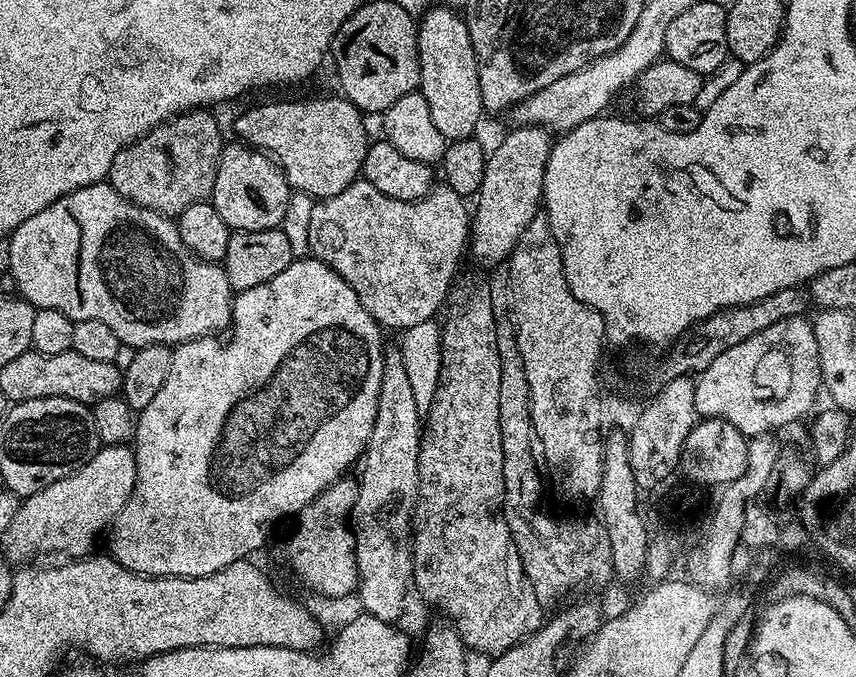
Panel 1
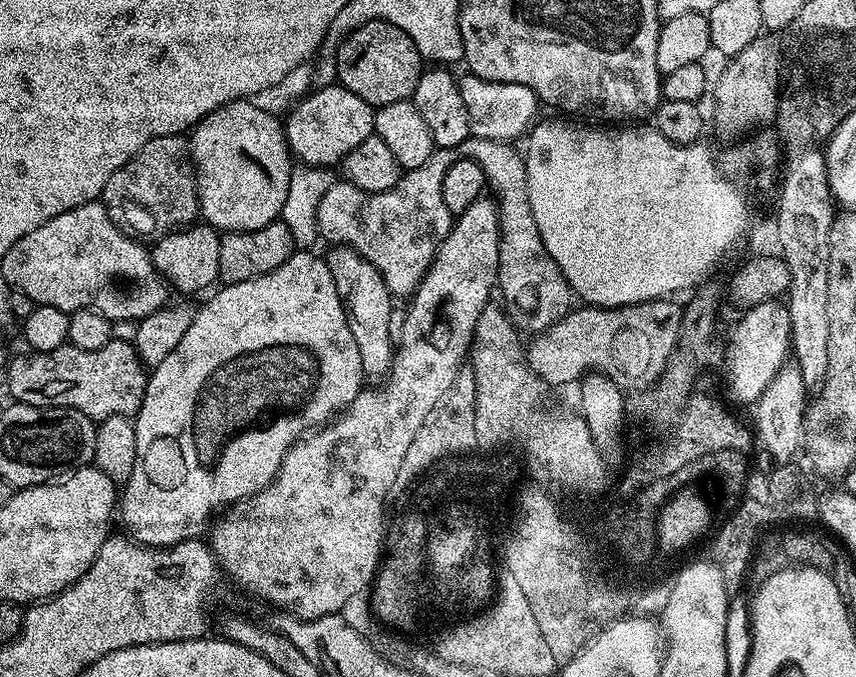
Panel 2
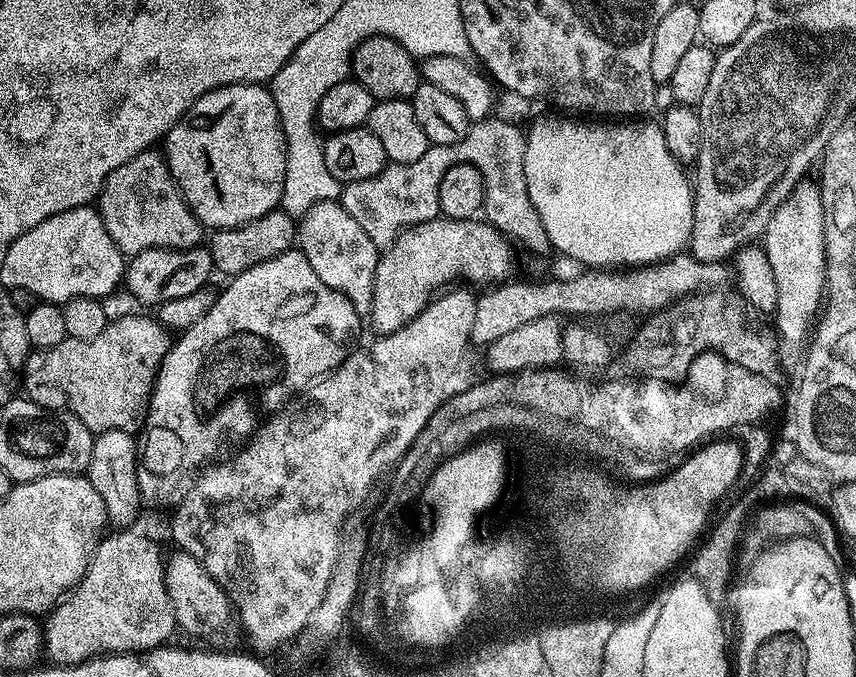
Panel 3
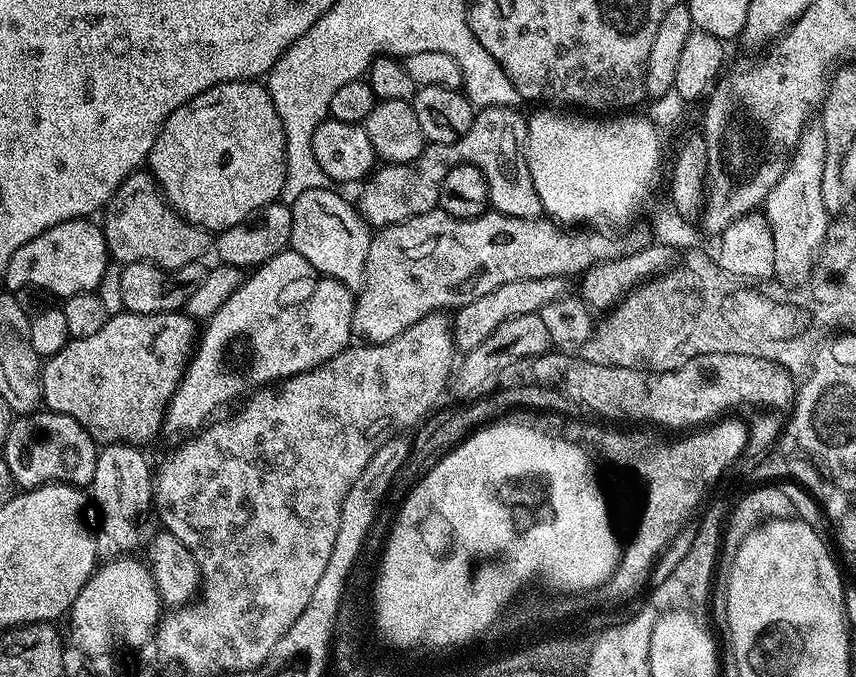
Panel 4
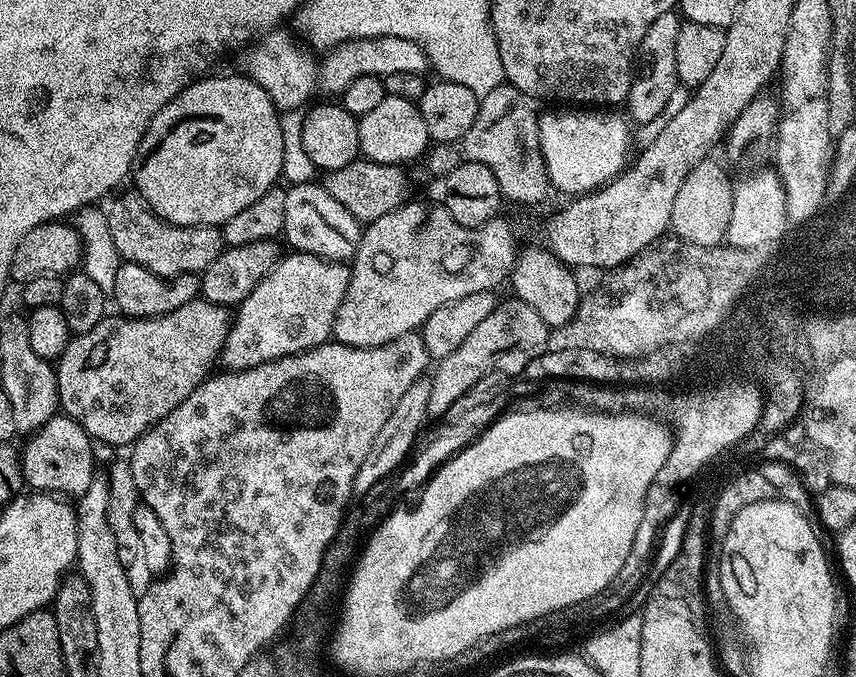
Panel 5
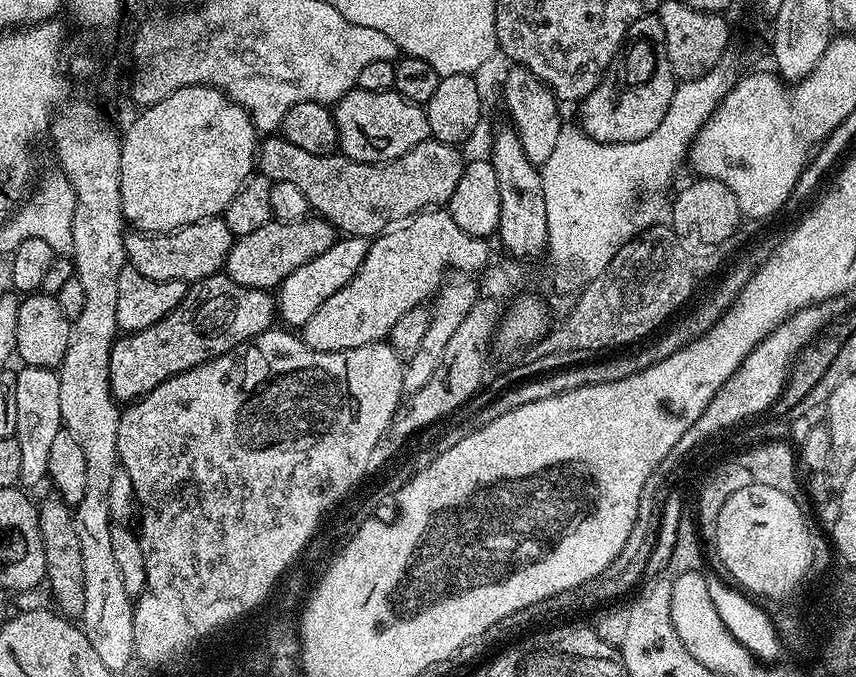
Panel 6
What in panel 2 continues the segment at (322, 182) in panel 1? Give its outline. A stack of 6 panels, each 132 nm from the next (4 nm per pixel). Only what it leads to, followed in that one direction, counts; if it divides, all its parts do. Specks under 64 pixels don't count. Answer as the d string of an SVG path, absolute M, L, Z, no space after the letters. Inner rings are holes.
M339 84L315 89L304 96L291 107L284 120L289 151L307 167L339 165L358 144L374 133L375 107Z

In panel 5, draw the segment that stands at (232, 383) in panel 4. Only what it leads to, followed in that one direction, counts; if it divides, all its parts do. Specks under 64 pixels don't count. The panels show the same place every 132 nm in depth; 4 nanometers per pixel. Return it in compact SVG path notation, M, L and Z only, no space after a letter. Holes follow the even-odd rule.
M297 251L281 255L270 274L266 274L266 278L262 278L262 282L258 282L258 286L254 286L254 290L250 290L248 297L235 309L224 343L223 367L228 370L253 368L254 365L293 356L296 352L305 352L317 348L319 344L329 343L332 323L351 277L349 265L339 260L326 260L321 256Z

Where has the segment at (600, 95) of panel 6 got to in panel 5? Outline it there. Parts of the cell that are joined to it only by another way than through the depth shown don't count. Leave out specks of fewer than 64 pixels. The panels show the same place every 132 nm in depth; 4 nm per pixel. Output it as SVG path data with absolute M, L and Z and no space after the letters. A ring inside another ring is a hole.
M675 11L662 14L662 18L657 18L646 30L642 42L636 48L634 57L634 75L632 85L628 91L626 101L627 115L631 117L637 125L644 125L652 118L657 118L666 107L666 102L673 94L678 81L676 78L676 63L674 62L674 46L678 42L678 30L682 20Z

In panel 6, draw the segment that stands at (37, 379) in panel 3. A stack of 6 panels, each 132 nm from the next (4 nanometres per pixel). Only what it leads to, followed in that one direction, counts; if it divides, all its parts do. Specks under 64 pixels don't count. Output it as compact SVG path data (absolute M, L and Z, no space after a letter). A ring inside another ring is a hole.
M227 274L207 276L195 281L182 298L180 305L170 314L166 314L166 318L154 322L154 326L141 332L121 335L113 342L110 350L112 395L120 402L140 399L150 390L154 390L154 386L166 382L166 378L177 376L202 362L226 354L231 348L248 343L258 333L269 331L273 327L272 316L274 320L277 312L278 304L271 291L262 288L247 288L231 280Z

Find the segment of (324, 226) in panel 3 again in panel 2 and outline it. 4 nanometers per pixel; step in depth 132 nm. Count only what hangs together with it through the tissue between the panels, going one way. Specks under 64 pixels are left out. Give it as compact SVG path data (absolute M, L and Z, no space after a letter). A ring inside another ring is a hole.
M336 246L331 251L326 256L330 274L334 274L334 284L338 286L338 294L342 298L344 309L348 311L350 334L354 334L354 342L358 342L358 354L362 354L362 370L367 383L372 386L380 386L380 383L383 385L389 379L394 361L394 297L380 271L366 262L366 258L347 246Z

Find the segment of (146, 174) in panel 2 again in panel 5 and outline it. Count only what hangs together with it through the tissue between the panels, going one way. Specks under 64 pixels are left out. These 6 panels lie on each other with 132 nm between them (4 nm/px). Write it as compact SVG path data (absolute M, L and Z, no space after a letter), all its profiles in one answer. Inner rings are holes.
M135 191L123 192L116 194L121 196L113 195L106 204L110 238L114 238L121 261L137 264L159 276L203 274L210 262L214 262L214 258L224 251L226 245L219 227L184 228L181 224L170 224L151 211L148 201Z

